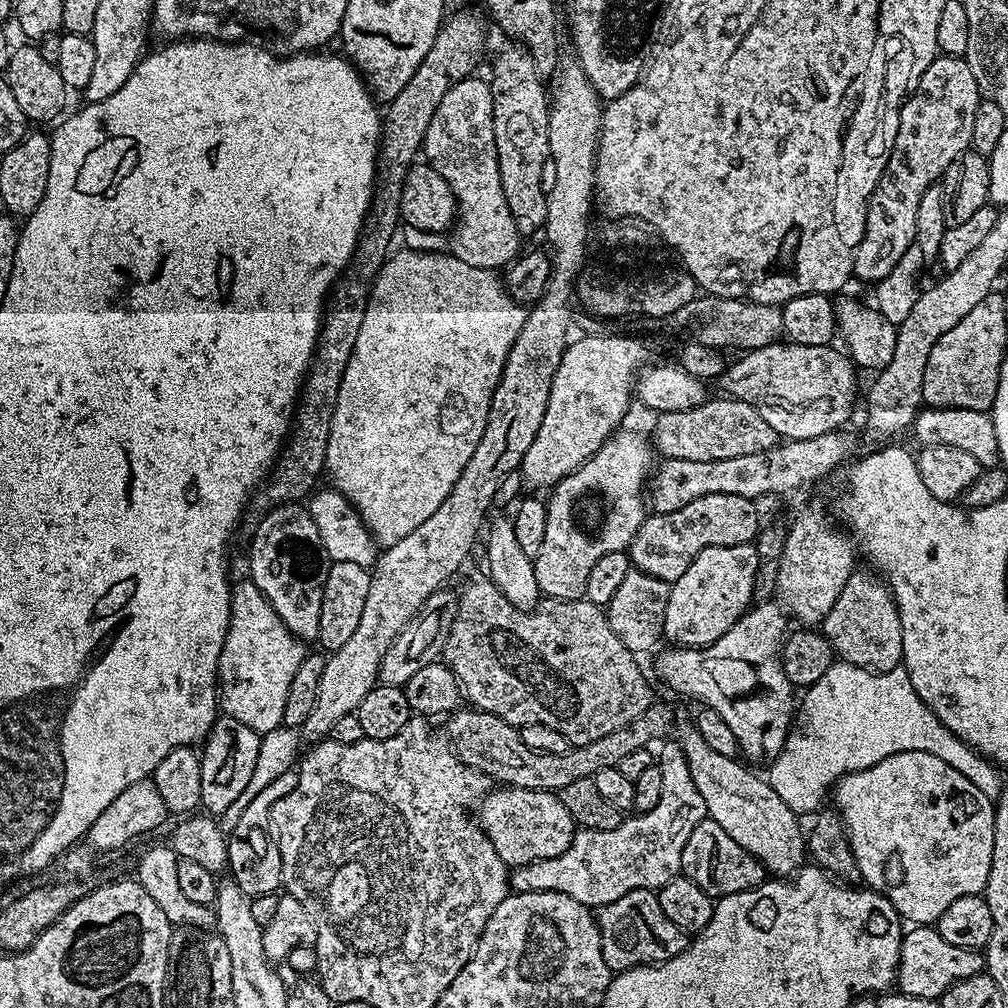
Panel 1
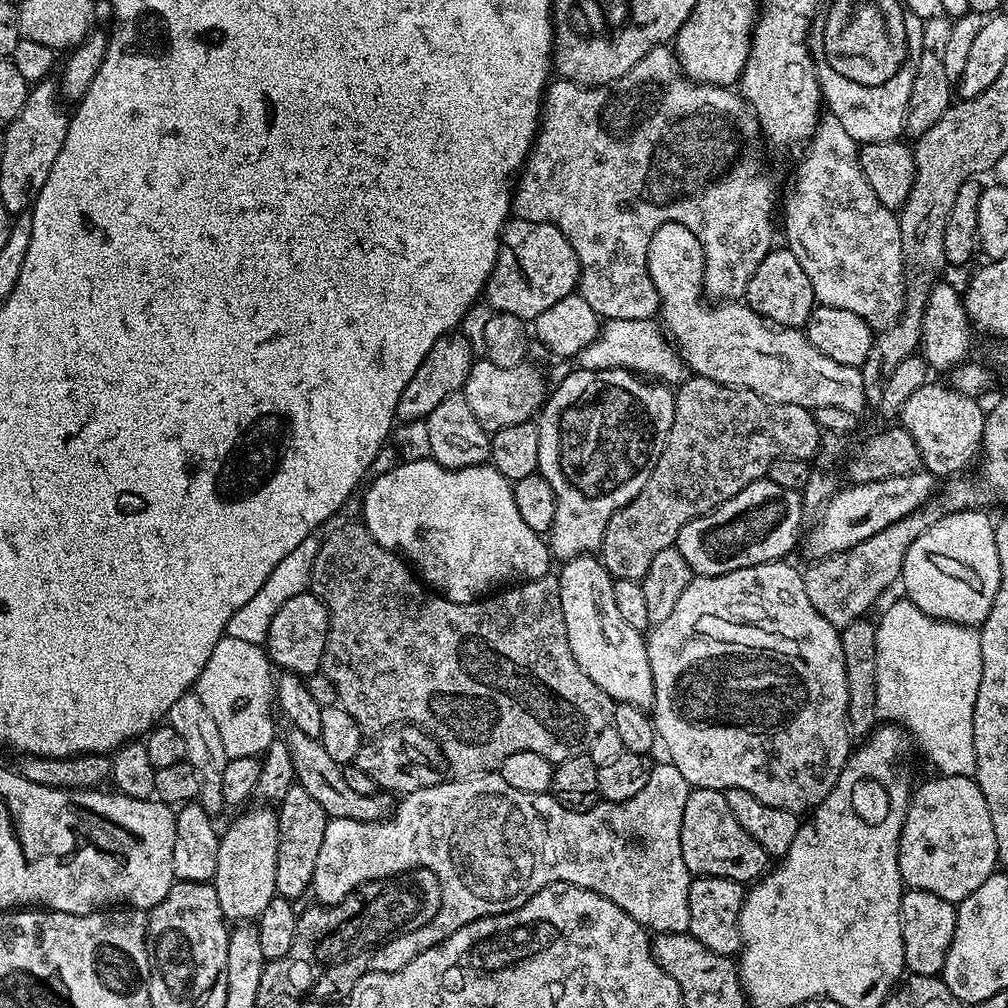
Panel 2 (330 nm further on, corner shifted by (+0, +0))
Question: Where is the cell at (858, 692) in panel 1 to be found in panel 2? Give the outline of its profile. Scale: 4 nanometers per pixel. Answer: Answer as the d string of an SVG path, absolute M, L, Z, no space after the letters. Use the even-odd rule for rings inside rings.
M901 598L881 614L876 634L877 717L908 729L921 740L939 775L975 777L972 719L982 678L979 631L966 624L934 620L911 600Z

